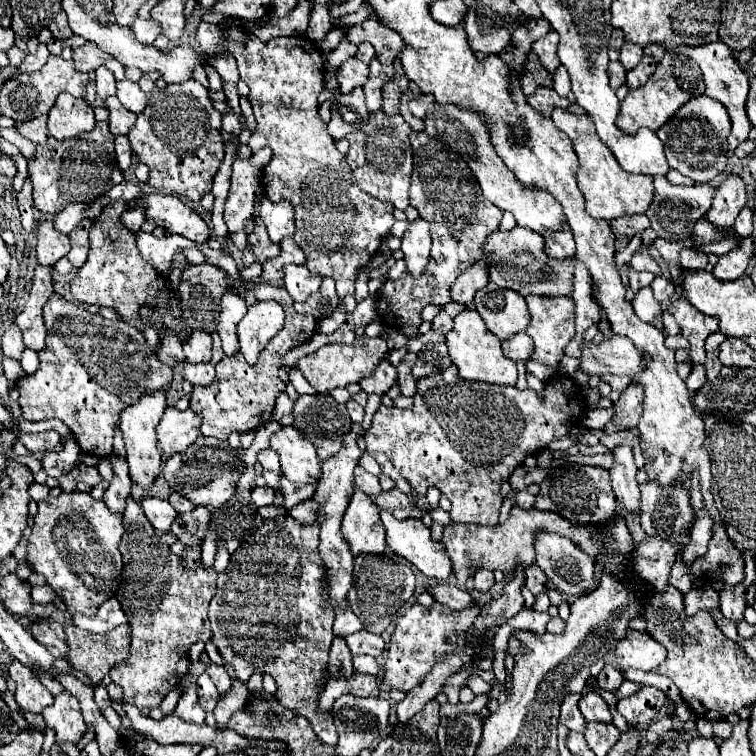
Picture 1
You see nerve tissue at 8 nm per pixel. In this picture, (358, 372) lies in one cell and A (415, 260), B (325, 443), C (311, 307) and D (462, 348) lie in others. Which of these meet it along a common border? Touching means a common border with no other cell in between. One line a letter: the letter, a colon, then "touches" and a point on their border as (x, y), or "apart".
A: apart
B: touches (323, 393)
C: apart
D: apart

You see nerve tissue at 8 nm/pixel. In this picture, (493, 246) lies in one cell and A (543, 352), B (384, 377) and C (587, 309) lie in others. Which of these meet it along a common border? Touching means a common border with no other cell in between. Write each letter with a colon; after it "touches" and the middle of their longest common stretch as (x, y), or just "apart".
A: touches (547, 295)
B: apart
C: touches (573, 277)

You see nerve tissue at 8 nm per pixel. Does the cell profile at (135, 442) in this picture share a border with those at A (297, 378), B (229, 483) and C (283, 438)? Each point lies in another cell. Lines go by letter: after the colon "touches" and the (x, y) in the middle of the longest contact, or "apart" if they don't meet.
A: apart
B: touches (161, 467)
C: apart

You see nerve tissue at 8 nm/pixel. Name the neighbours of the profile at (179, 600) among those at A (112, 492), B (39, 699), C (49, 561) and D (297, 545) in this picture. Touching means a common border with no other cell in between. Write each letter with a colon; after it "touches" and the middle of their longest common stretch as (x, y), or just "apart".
A: touches (125, 502)
B: apart
C: touches (120, 553)
D: touches (209, 606)

